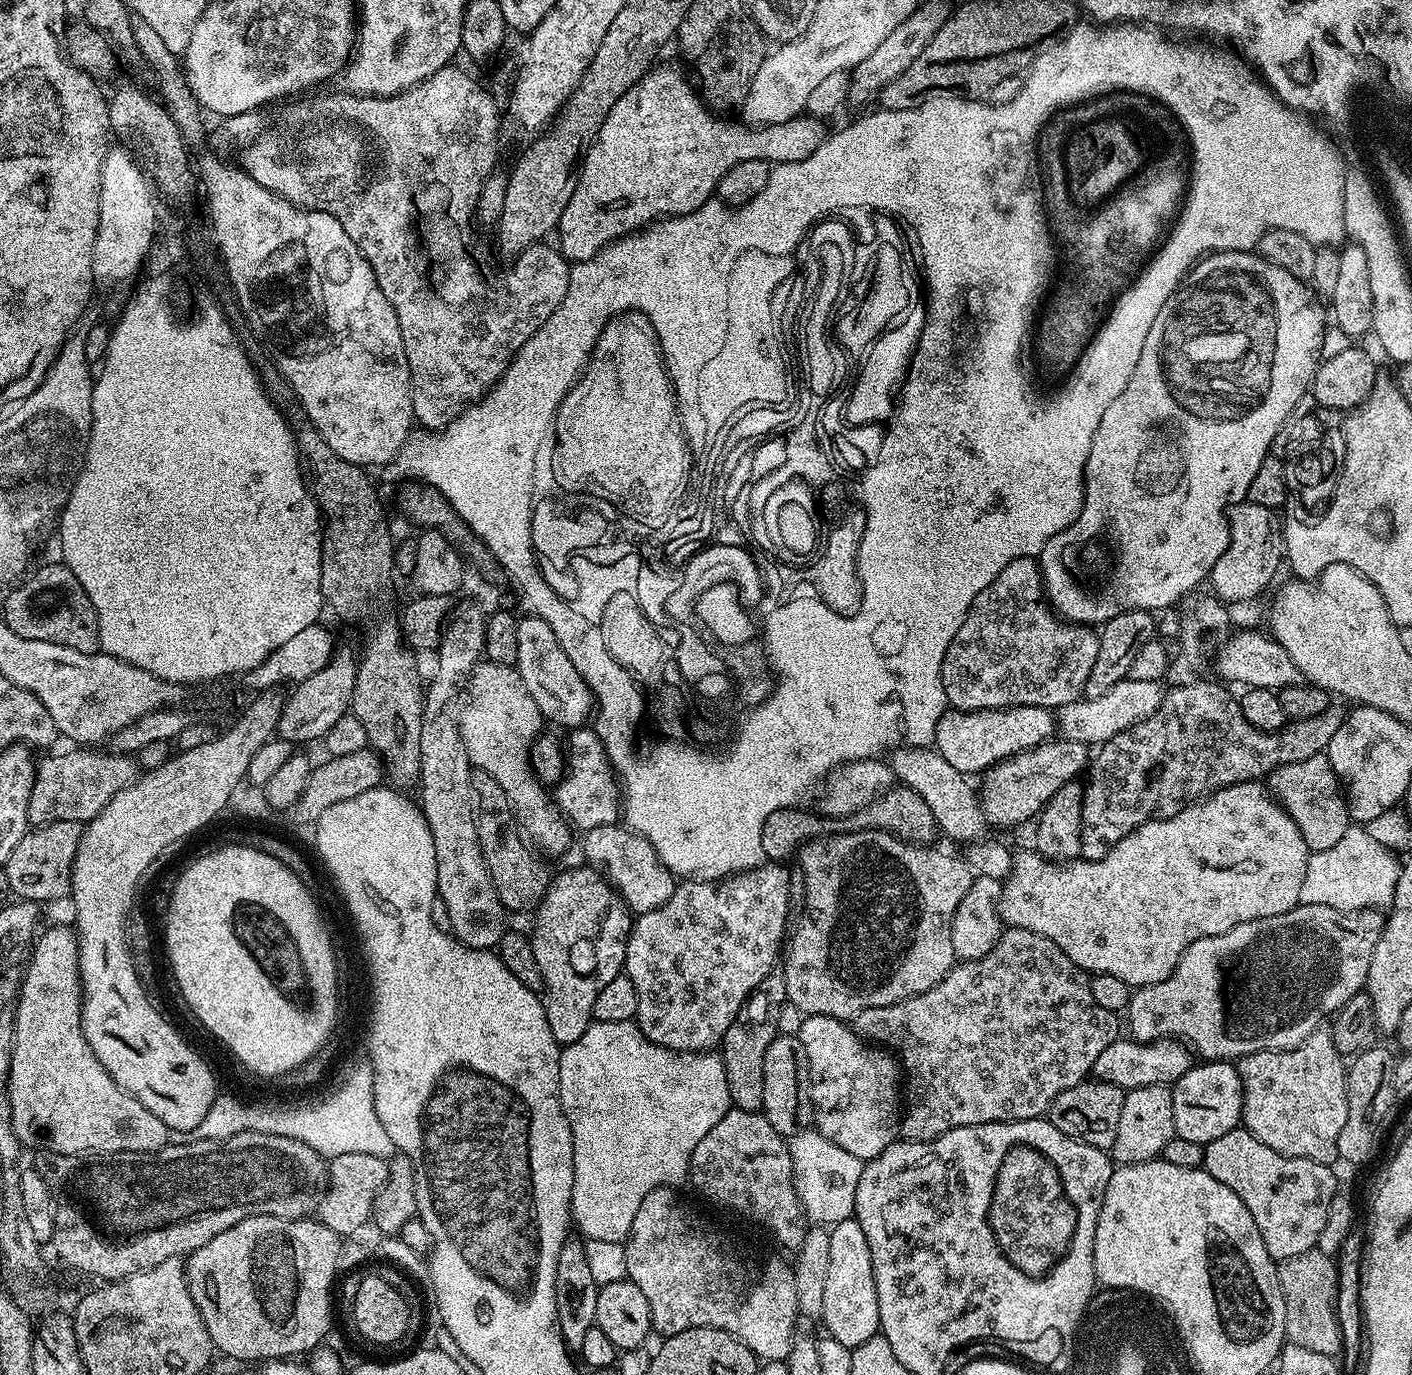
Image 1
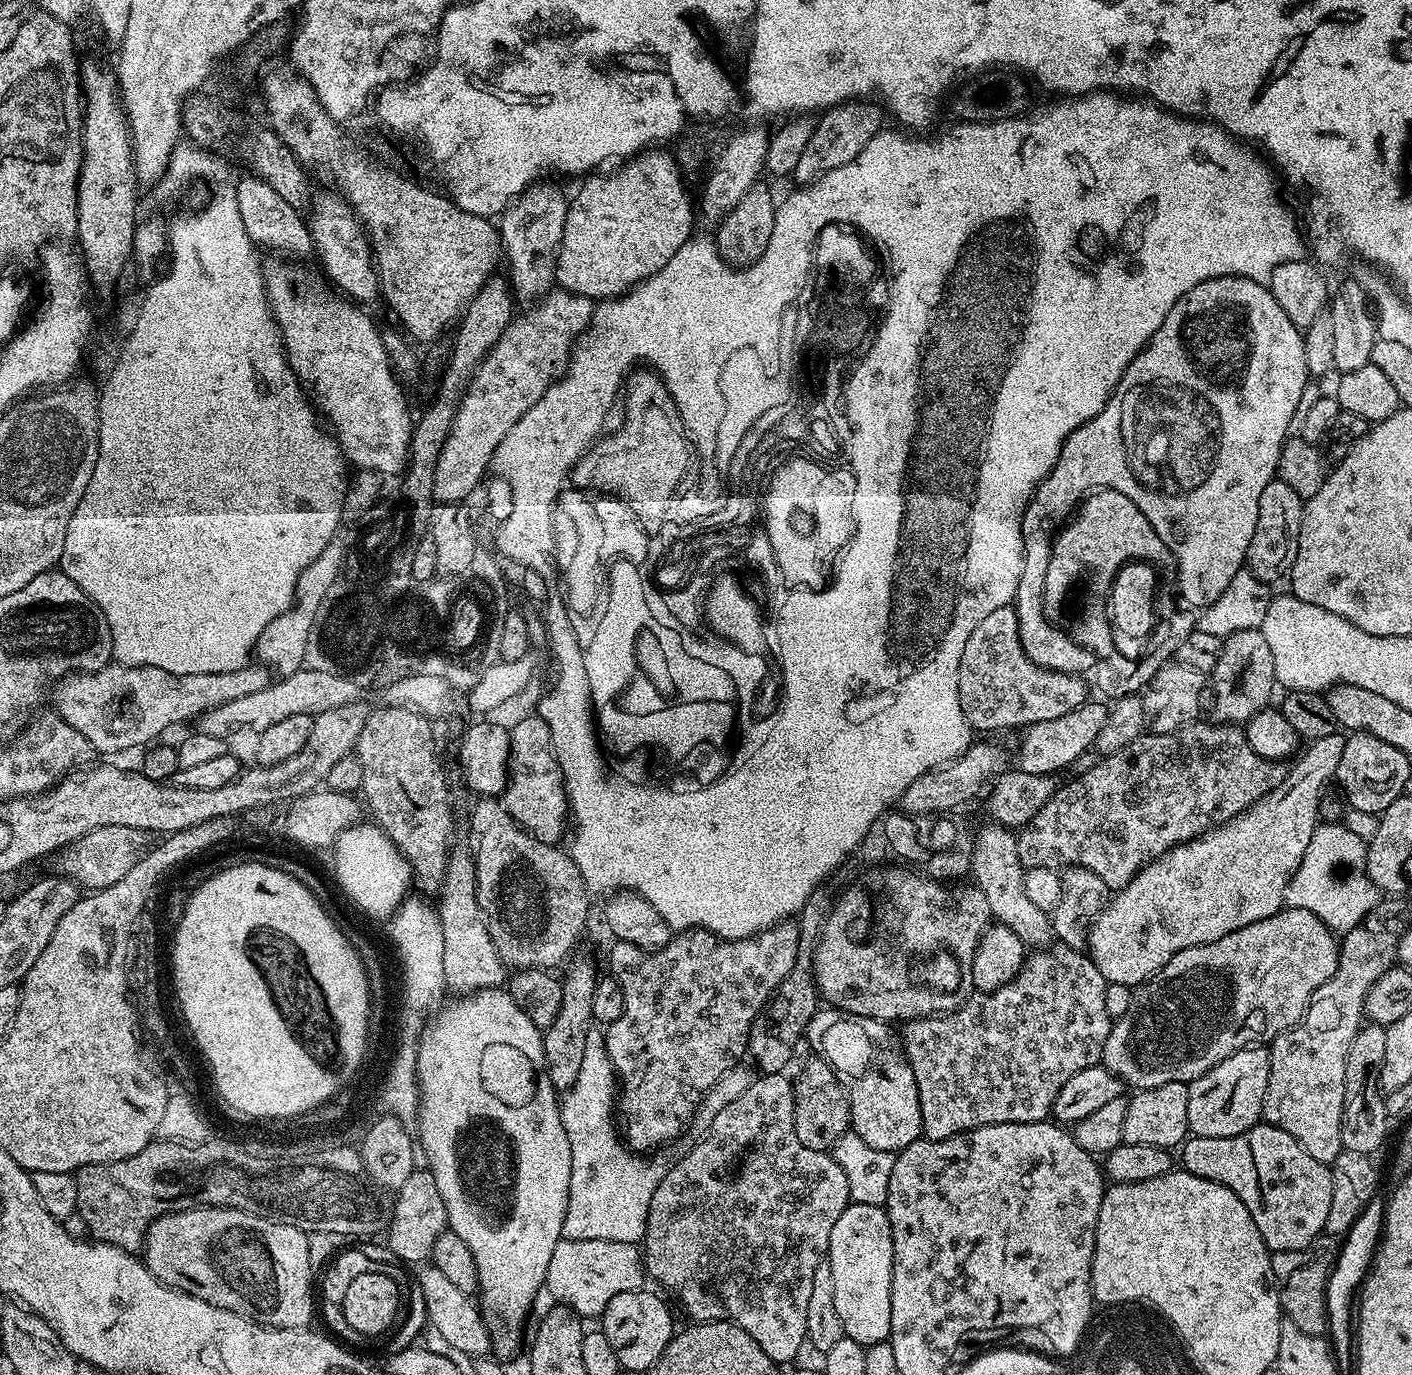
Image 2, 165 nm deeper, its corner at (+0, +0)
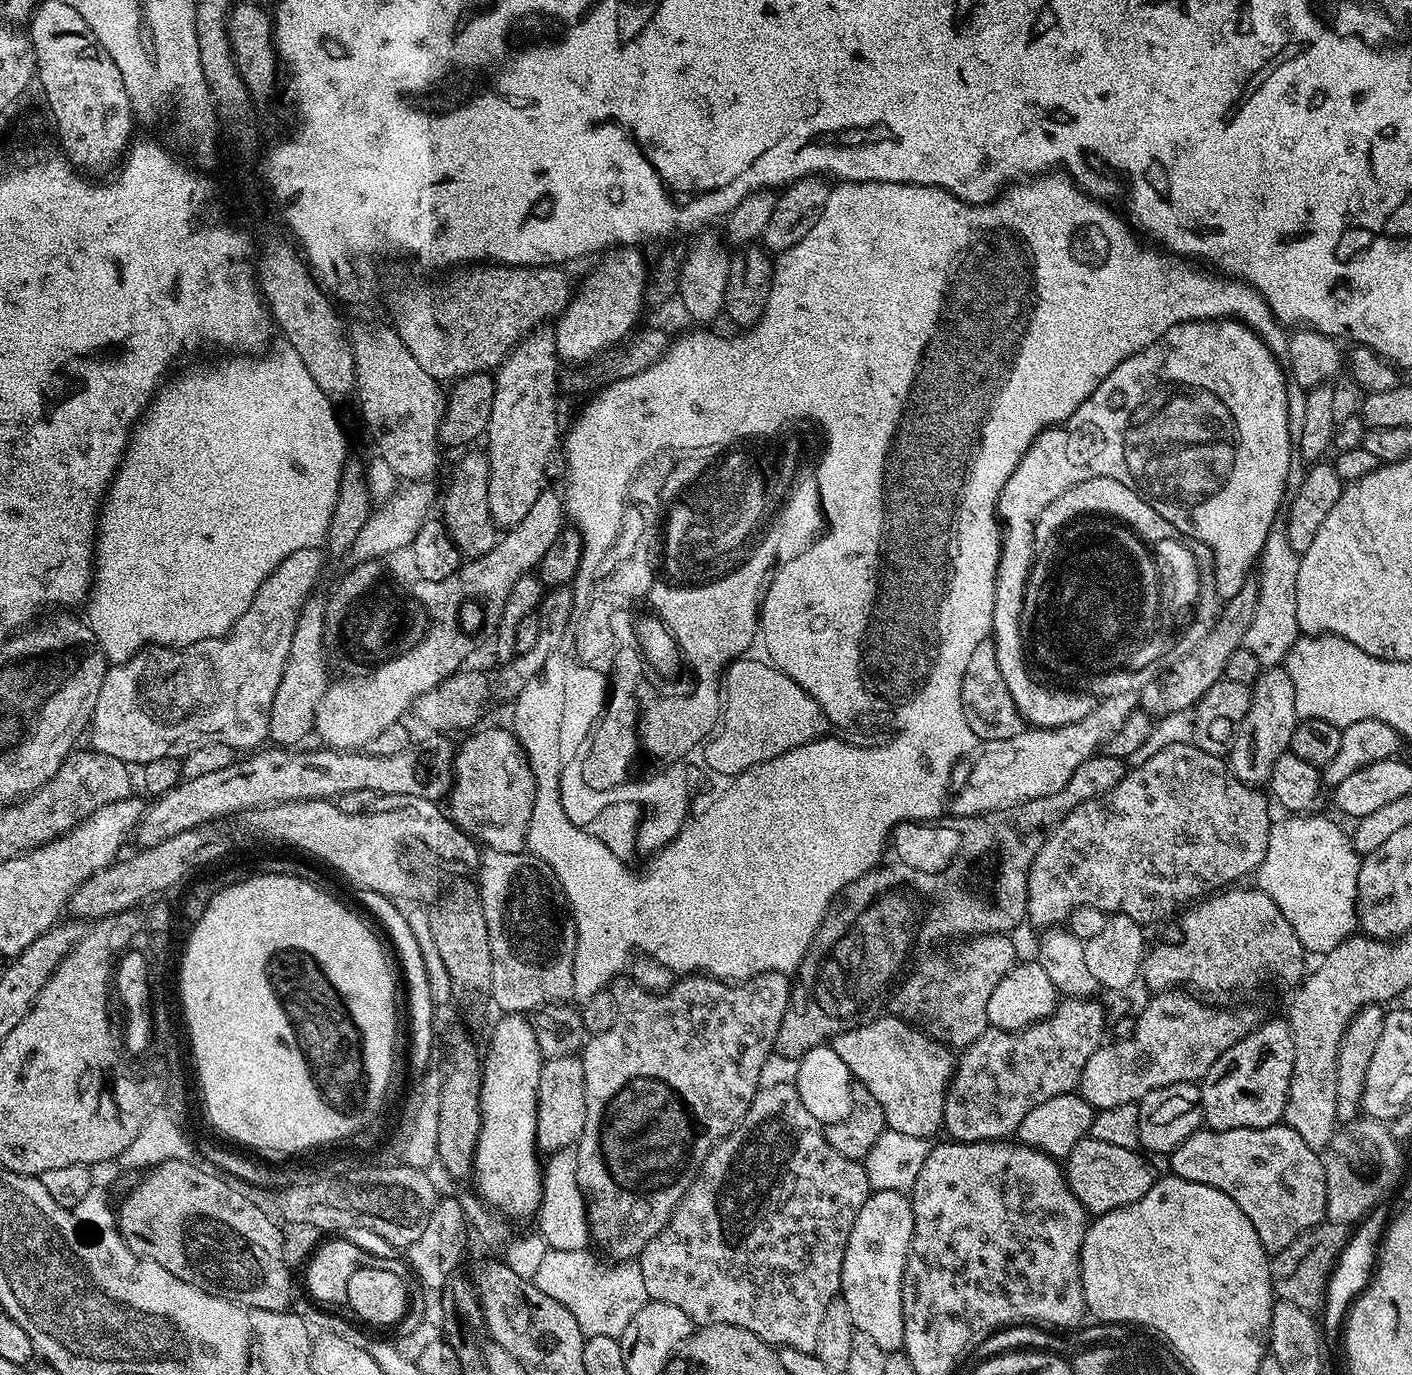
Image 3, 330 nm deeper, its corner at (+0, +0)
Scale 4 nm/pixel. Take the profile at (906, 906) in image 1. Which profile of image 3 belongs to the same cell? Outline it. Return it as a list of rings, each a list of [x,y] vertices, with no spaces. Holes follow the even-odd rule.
[[[1008,934],[969,936],[952,942],[954,944],[937,956],[926,957],[924,965],[913,976],[906,977],[896,993],[891,993],[887,1011],[949,1049],[967,1048],[990,1027],[986,1002],[990,1002],[990,994],[994,994],[994,986],[1018,963],[1012,938]]]

